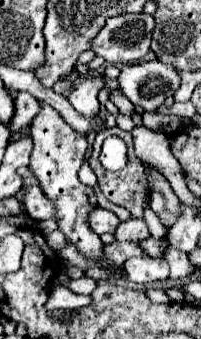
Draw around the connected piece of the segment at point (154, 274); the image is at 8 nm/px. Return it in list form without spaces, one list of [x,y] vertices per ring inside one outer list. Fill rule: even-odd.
[[[132,257],[126,259],[124,269],[128,271],[128,281],[132,283],[150,283],[150,281],[162,281],[168,279],[170,265],[164,257]]]

